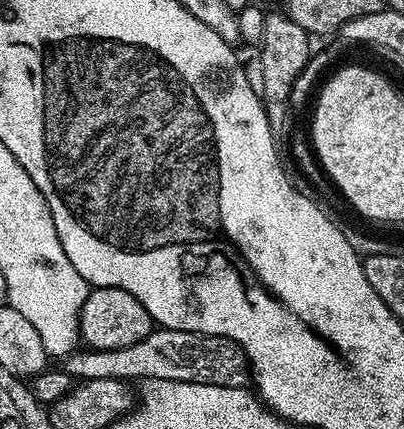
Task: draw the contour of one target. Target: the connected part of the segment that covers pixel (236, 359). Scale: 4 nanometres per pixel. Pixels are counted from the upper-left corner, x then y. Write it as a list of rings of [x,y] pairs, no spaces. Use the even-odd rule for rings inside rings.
[[[154,328],[148,336],[143,340],[139,340],[135,344],[131,344],[127,348],[119,348],[118,350],[91,350],[86,349],[85,354],[82,352],[74,352],[66,354],[63,358],[63,369],[66,374],[70,374],[75,380],[84,380],[87,378],[120,378],[122,380],[134,380],[133,378],[141,378],[140,380],[148,380],[154,378],[155,380],[171,380],[172,382],[194,382],[200,386],[232,386],[234,388],[241,388],[246,385],[245,381],[250,381],[251,366],[247,361],[244,350],[233,342],[226,342],[223,338],[207,338],[203,334],[183,334],[180,330],[167,330],[164,328]]]

